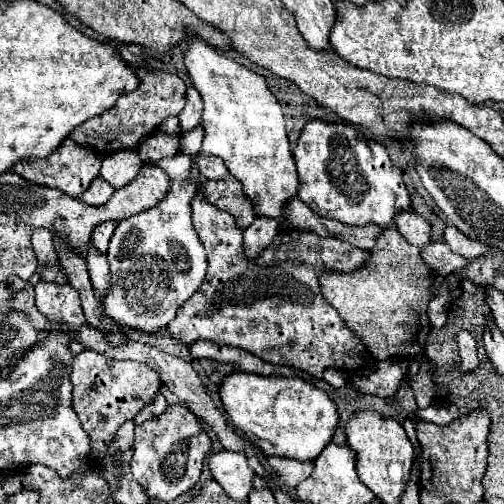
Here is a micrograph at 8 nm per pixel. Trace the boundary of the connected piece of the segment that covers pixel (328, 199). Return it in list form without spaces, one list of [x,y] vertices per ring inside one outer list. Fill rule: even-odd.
[[[319,119],[309,121],[293,149],[293,157],[301,179],[299,199],[313,207],[319,217],[357,227],[369,223],[387,227],[395,215],[411,211],[411,197],[403,183],[403,173],[391,163],[387,149],[377,141],[357,135],[347,125],[329,125]],[[325,135],[331,135],[329,143]]]

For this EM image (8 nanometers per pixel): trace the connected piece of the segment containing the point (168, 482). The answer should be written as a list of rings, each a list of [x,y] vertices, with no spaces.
[[[169,405],[163,415],[135,427],[135,445],[131,473],[151,499],[173,501],[199,481],[205,455],[211,451],[211,439],[199,419],[183,405]]]

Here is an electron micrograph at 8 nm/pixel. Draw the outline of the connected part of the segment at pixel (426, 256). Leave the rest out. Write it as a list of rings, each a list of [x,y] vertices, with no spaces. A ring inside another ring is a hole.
[[[429,243],[427,247],[421,249],[423,261],[437,273],[437,275],[449,275],[455,271],[461,271],[469,265],[467,259],[463,259],[461,255],[453,253],[447,243]]]

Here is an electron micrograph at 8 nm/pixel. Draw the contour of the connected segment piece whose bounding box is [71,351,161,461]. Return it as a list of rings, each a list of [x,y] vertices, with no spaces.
[[[83,351],[75,357],[73,373],[73,409],[81,419],[83,429],[91,435],[91,459],[99,461],[107,455],[111,441],[117,435],[117,429],[133,419],[143,405],[147,405],[157,391],[161,389],[159,375],[151,371],[145,363],[135,361],[117,361],[97,351]]]

